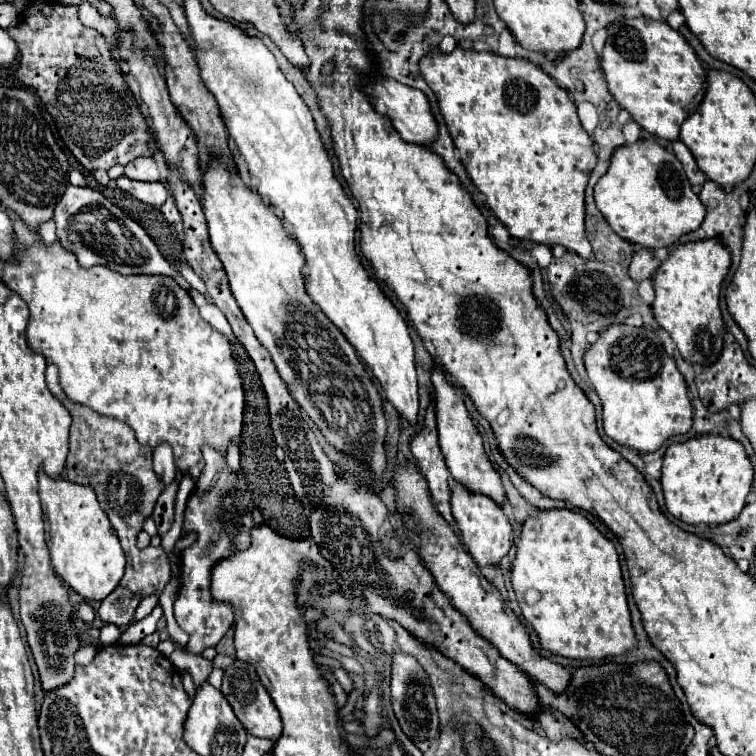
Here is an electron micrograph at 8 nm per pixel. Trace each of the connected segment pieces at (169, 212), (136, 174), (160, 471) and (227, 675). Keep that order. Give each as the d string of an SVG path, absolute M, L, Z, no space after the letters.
M168 198L164 204L162 204L162 214L164 214L164 218L170 222L170 224L174 224L174 222L180 222L182 218L180 218L180 212L178 212L178 208L176 208L176 202L174 202L174 198Z
M138 156L136 160L126 164L126 176L132 180L156 182L156 180L160 180L160 170L152 156Z
M168 444L166 446L158 446L154 450L154 472L164 482L164 486L174 482L176 466L174 466L174 456L172 456L172 450L168 448Z
M236 660L232 666L228 666L224 670L224 680L222 680L222 688L220 692L224 694L224 698L228 700L228 704L232 706L234 714L238 716L238 720L244 724L244 728L258 738L268 738L268 740L278 740L280 736L280 714L274 708L272 698L268 696L268 692L264 690L262 682L258 680L254 668L250 664L244 664L240 660Z

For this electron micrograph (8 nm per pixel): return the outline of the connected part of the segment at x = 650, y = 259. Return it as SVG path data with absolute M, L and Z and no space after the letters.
M640 248L640 250L636 250L634 256L632 256L628 274L630 274L636 282L640 282L640 280L644 280L644 278L650 278L650 276L656 272L658 266L660 266L660 260L656 258L654 250Z

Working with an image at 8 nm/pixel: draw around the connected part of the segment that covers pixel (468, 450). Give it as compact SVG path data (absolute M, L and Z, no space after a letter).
M434 370L434 374L432 374L432 382L434 382L436 424L438 424L440 448L442 448L442 454L446 456L446 466L448 466L452 478L458 484L462 484L464 488L468 488L470 492L484 494L484 496L496 500L496 504L504 508L506 506L506 492L504 492L504 486L502 486L500 472L492 466L492 462L488 460L488 456L484 452L482 436L478 434L476 426L472 424L472 420L468 416L462 392L452 382L448 382L438 370Z

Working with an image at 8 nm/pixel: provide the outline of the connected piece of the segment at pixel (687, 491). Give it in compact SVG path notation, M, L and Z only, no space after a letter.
M702 434L694 436L686 442L676 442L670 444L666 454L664 454L664 464L662 464L662 490L664 490L664 500L668 512L686 522L686 524L726 524L734 520L740 510L746 504L746 496L750 492L752 484L752 464L744 452L744 446L736 442L734 438L724 438L724 436L714 436L714 434Z

